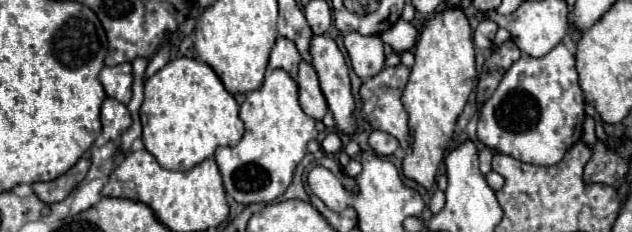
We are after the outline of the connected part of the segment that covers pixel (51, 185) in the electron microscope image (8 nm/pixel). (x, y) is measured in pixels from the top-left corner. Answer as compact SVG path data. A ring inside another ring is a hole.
M81 157L65 175L47 183L33 183L31 189L43 203L49 203L49 205L59 203L85 179L87 169L89 169L89 159Z

